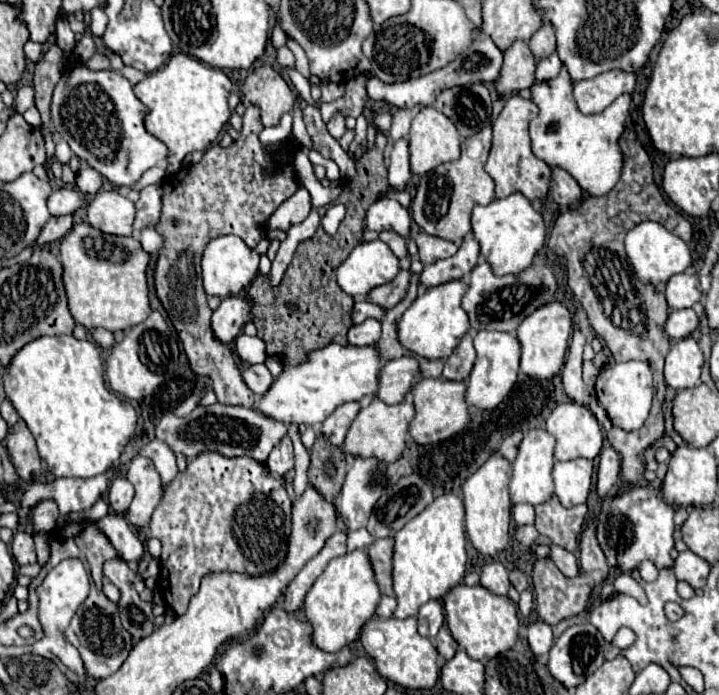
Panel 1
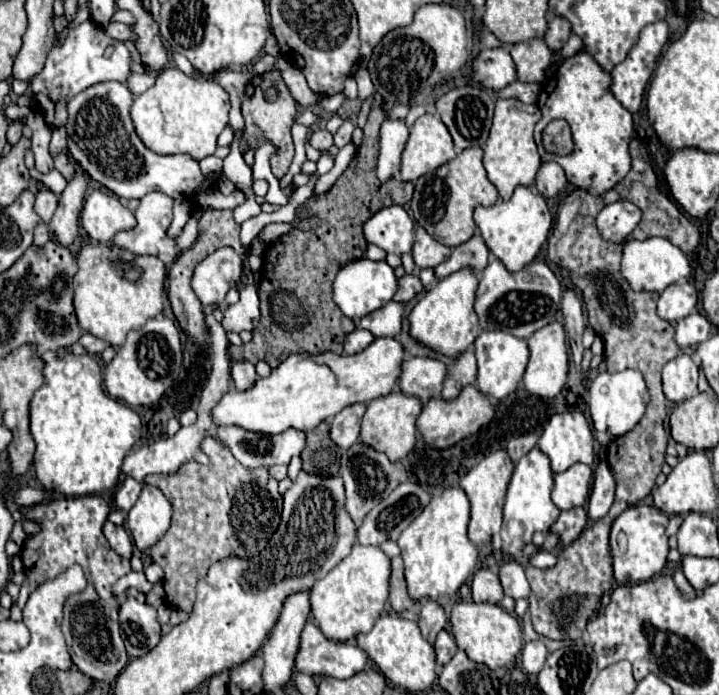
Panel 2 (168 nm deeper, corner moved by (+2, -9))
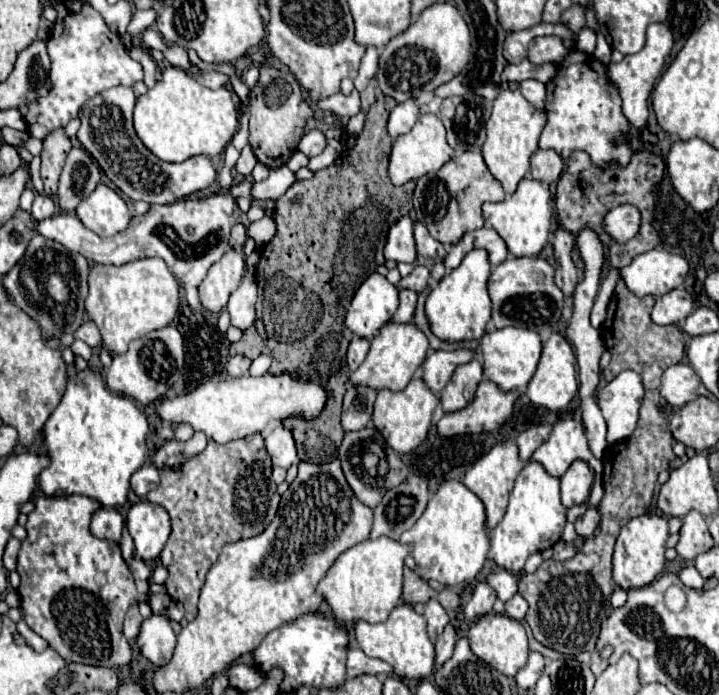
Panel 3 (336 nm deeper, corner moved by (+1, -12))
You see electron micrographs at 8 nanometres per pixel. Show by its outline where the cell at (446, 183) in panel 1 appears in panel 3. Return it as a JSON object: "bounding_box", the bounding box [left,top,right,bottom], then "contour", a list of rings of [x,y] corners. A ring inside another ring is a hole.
{"bounding_box":[414,152,504,244],"contour":[[[464,152],[454,156],[438,172],[418,178],[414,190],[414,210],[418,222],[422,222],[442,244],[458,244],[466,232],[478,230],[484,224],[480,210],[482,204],[500,200],[504,200],[504,190],[488,172],[480,152]]]}

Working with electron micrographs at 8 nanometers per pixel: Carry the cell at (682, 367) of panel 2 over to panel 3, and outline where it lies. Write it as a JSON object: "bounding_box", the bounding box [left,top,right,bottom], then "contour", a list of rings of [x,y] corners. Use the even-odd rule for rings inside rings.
{"bounding_box":[660,362,700,408],"contour":[[[678,362],[664,370],[660,392],[668,404],[672,404],[674,408],[682,408],[690,400],[698,398],[698,386],[700,376],[694,372],[694,368],[686,362]]]}

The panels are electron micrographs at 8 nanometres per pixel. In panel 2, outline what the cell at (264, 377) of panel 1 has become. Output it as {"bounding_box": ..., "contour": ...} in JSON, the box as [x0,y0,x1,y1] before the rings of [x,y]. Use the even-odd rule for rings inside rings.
{"bounding_box":[231,359,257,389],"contour":[[[247,359],[243,361],[233,361],[231,363],[231,379],[235,381],[235,387],[237,389],[249,389],[255,379],[257,379],[257,373],[255,373],[255,365],[249,363]]]}

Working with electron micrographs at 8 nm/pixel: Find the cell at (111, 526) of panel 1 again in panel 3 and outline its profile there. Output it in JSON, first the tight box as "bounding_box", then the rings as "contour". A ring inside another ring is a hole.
{"bounding_box":[90,508,124,542],"contour":[[[114,508],[98,510],[90,524],[92,534],[96,538],[104,538],[104,540],[112,540],[112,542],[120,542],[122,526],[124,526],[124,518]]]}

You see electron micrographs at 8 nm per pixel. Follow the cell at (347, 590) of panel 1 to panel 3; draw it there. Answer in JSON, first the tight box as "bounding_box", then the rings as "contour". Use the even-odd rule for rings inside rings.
{"bounding_box":[316,536,410,628],"contour":[[[386,536],[376,540],[364,540],[338,556],[336,564],[320,580],[316,592],[324,596],[334,620],[344,628],[350,628],[360,620],[366,620],[370,624],[384,622],[388,618],[388,612],[400,604],[402,568],[408,554],[410,546],[388,540]]]}

